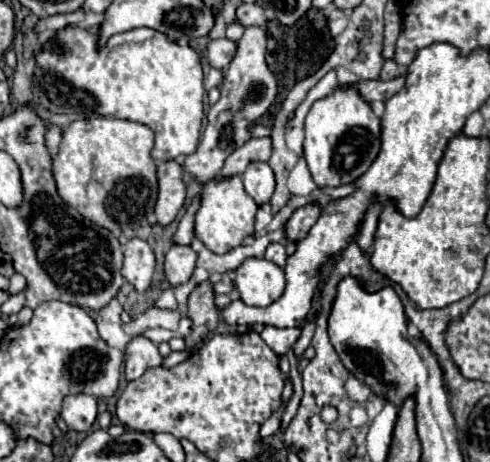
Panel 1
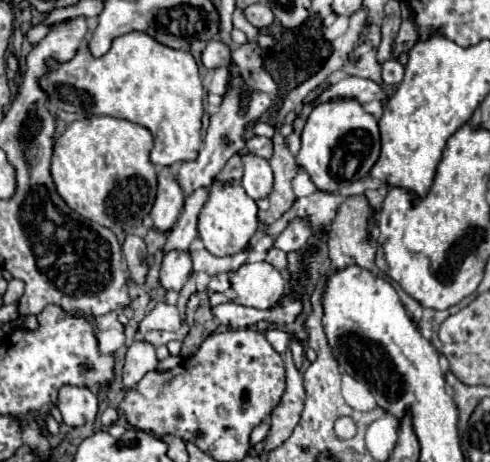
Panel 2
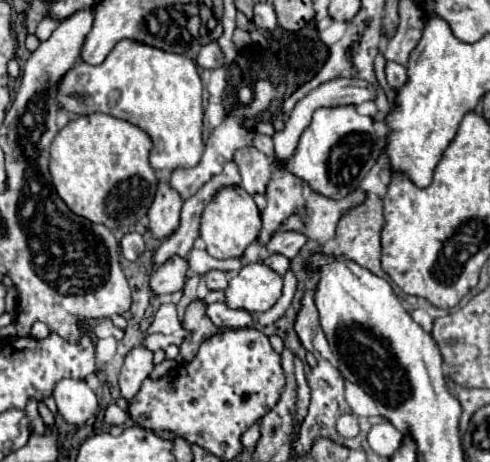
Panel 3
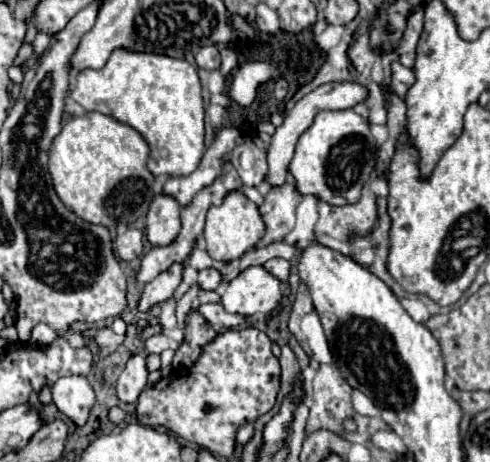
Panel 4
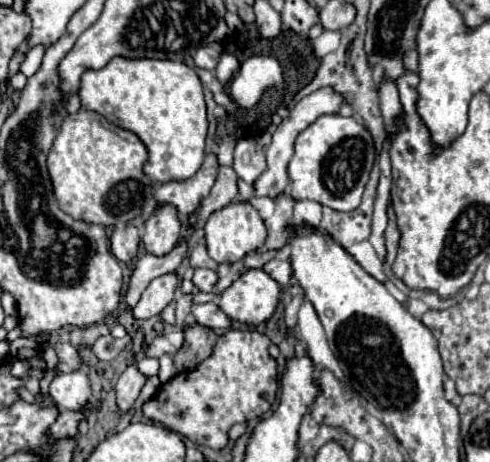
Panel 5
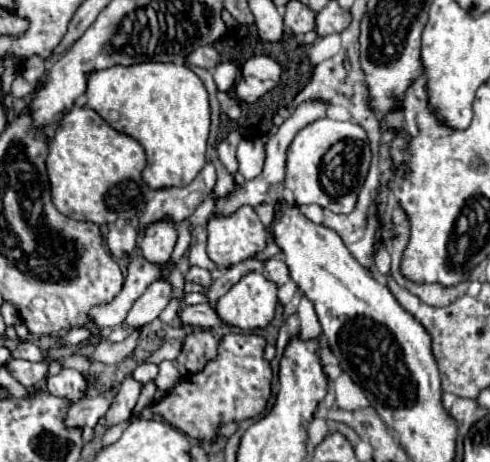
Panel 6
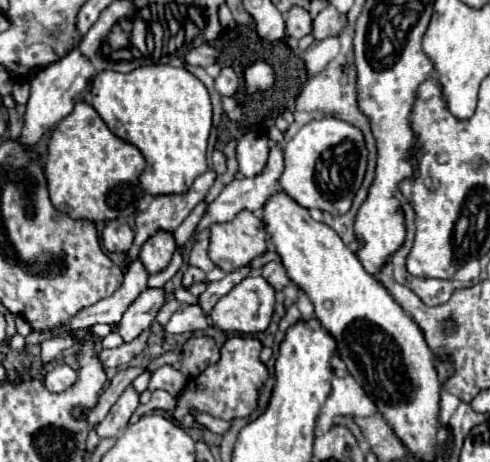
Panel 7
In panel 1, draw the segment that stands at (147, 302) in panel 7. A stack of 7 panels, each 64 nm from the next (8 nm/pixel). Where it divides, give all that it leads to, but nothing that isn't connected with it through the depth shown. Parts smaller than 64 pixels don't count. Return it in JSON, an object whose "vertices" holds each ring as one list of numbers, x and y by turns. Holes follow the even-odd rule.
{"vertices":[[174,244,166,252,166,262,164,262,164,272,166,272,168,282,172,286,188,282,190,276,192,276,192,272,194,272,196,258,198,258,198,254,192,250,192,246]]}

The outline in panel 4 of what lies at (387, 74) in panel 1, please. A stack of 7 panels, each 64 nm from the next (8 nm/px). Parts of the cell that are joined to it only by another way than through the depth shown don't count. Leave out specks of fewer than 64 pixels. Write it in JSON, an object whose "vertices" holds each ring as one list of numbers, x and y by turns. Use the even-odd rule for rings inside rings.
{"vertices":[[392,62,392,78,390,78,390,86,392,86,392,90,394,90,400,98,406,96,408,88,412,86,412,80,414,80,414,76,412,76,412,70,410,70,410,68,402,66,400,62]]}

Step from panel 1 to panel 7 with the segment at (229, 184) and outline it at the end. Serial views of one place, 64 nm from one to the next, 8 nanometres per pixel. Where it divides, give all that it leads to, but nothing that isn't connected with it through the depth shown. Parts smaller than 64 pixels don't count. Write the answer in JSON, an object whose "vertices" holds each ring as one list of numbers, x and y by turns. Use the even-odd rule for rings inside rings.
{"vertices":[[242,210,234,220,210,226,210,260,224,272,250,264,266,252,264,222,250,210]]}

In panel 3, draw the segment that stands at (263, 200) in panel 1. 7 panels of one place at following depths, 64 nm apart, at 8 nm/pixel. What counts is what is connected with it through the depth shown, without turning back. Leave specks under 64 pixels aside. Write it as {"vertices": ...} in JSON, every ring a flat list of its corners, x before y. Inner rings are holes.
{"vertices":[[246,146,240,148,240,152,236,152,234,162,240,168,242,188,248,194,264,194,272,176,272,160,266,158,256,148]]}

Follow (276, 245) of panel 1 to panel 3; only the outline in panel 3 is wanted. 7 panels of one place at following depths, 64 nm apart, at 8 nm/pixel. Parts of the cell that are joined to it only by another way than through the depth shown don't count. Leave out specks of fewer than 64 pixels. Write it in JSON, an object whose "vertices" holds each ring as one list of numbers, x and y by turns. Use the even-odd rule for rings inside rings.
{"vertices":[[272,254,272,256,268,256,268,258,264,260,264,264,270,266,270,268,272,268,274,272,278,272,280,276,284,276,286,270,290,268,290,260,288,260,286,256,282,256,282,254]]}

